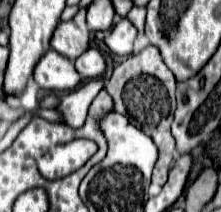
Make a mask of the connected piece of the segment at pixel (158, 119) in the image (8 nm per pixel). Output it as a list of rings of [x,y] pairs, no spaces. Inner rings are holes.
[[[147,46],[143,52],[131,54],[127,60],[115,66],[105,88],[115,100],[115,112],[127,116],[131,124],[143,130],[157,144],[159,160],[153,170],[153,184],[161,188],[163,182],[167,182],[167,174],[175,156],[175,140],[171,136],[171,122],[175,112],[175,76],[159,58],[159,50],[155,50],[155,46]]]

